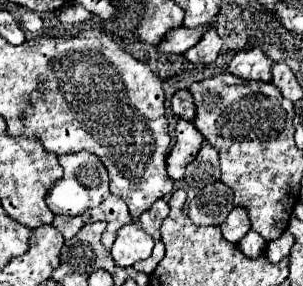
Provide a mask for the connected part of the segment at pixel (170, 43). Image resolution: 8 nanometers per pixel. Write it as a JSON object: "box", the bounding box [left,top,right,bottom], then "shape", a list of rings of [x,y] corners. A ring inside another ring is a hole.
{"box":[156,27,208,53],"shape":[[[178,27],[178,29],[172,29],[172,31],[166,33],[164,41],[160,41],[156,45],[156,49],[162,51],[162,53],[186,53],[190,47],[196,45],[196,41],[202,37],[202,33],[206,29],[208,27],[198,27],[198,29]]]}

